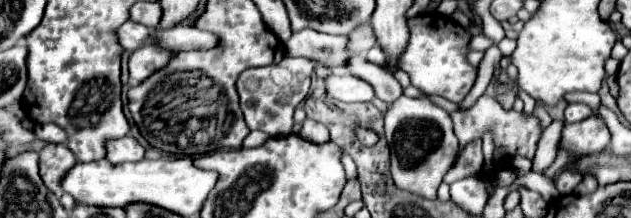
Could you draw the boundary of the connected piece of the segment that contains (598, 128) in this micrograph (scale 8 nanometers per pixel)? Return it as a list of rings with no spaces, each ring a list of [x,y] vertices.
[[[590,115],[588,119],[580,123],[564,125],[562,139],[560,139],[560,153],[553,164],[544,171],[543,175],[552,178],[560,173],[564,167],[568,167],[570,159],[582,153],[598,153],[608,147],[610,143],[610,131],[600,115]]]

